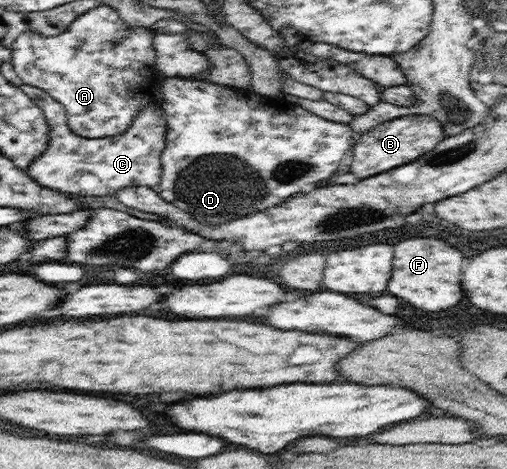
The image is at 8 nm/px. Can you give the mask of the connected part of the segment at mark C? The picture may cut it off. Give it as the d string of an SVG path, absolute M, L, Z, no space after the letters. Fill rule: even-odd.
M22 84L22 91L42 109L50 125L50 140L26 173L42 187L64 193L88 196L115 195L124 187L138 185L156 188L162 175L161 156L166 147L166 120L154 104L144 106L122 134L87 138L74 133L66 121L67 111L47 91Z

